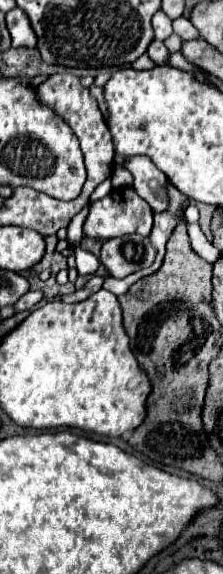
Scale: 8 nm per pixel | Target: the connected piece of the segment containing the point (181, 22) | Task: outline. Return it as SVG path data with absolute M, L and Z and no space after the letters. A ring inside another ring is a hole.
M184 16L176 18L176 20L172 22L172 26L174 26L174 32L176 32L180 38L184 38L184 40L194 40L194 38L198 38L198 30L196 30L196 28L190 24L190 20L184 18Z

